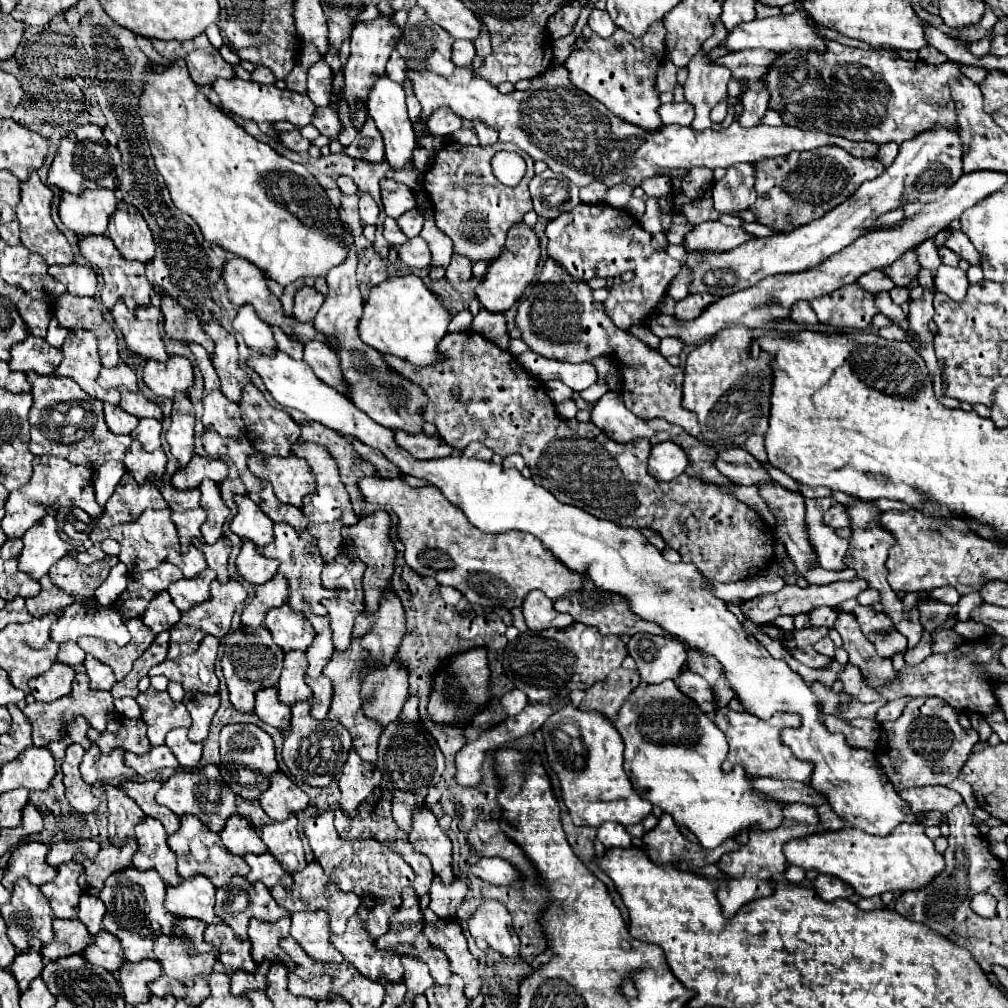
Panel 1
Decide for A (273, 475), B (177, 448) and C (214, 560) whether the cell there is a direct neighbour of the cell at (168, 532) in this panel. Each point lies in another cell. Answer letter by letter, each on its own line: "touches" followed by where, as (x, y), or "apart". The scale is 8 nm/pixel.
A: apart
B: apart
C: apart

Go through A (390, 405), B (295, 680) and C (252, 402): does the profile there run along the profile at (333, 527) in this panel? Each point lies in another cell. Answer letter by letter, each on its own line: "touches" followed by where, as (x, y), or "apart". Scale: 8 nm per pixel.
A: apart
B: apart
C: touches (292, 444)

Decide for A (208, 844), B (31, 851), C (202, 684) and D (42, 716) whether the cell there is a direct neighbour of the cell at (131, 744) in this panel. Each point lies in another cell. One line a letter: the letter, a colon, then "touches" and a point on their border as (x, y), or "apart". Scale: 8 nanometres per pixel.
A: apart
B: apart
C: apart
D: touches (106, 725)

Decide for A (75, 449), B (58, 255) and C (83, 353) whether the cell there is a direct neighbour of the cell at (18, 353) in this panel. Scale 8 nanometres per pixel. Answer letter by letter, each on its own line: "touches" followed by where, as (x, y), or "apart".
A: touches (39, 373)
B: apart
C: touches (61, 361)

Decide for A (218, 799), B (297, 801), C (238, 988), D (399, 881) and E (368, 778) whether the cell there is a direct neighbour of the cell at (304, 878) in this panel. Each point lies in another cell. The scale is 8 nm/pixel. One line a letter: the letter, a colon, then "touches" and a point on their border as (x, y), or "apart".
A: apart
B: apart
C: apart
D: touches (334, 882)
E: apart

